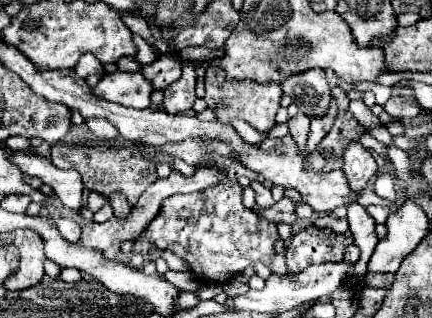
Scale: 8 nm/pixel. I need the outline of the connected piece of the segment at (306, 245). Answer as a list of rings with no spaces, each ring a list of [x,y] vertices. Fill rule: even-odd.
[[[307,227],[297,231],[287,241],[287,267],[289,275],[297,275],[309,265],[315,263],[339,263],[343,261],[345,247],[353,243],[351,231],[347,233],[333,233],[331,229],[317,229]]]

